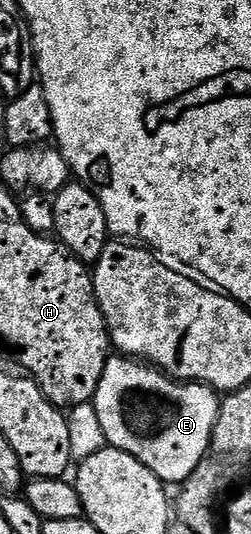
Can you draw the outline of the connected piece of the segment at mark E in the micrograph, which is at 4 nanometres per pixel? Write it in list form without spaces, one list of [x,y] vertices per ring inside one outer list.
[[[131,356],[109,357],[94,399],[105,443],[146,464],[165,484],[183,484],[209,457],[220,404],[211,386],[169,378],[164,371]]]

